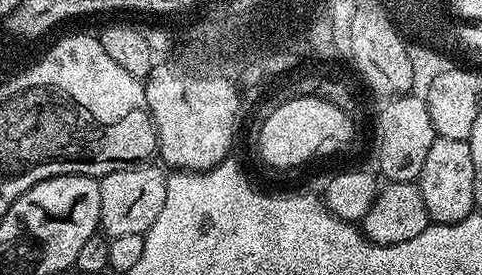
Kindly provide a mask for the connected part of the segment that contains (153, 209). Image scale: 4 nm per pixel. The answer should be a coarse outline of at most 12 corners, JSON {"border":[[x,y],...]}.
{"border":[[155,163],[98,178],[108,238],[144,235],[165,207]]}

